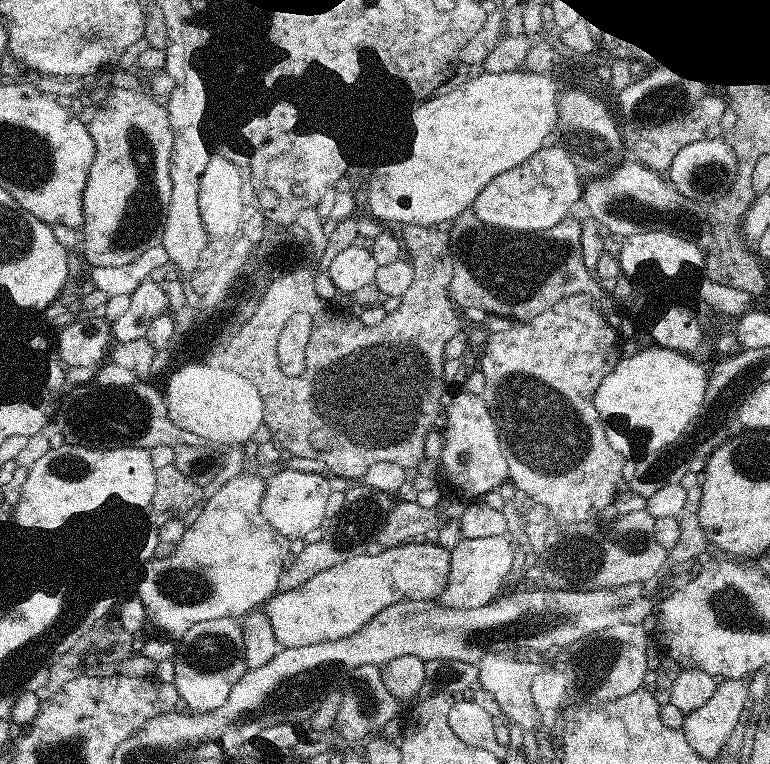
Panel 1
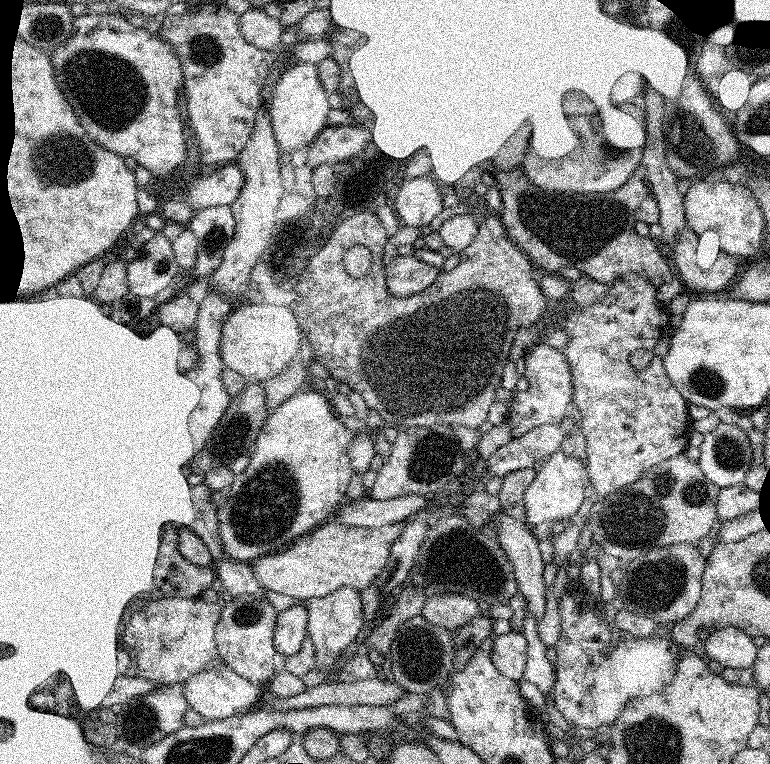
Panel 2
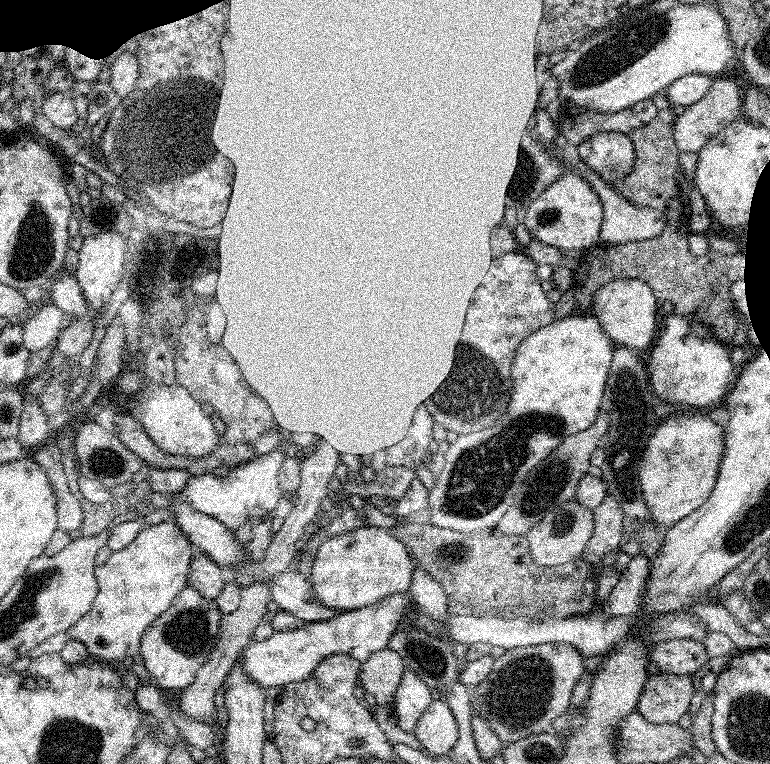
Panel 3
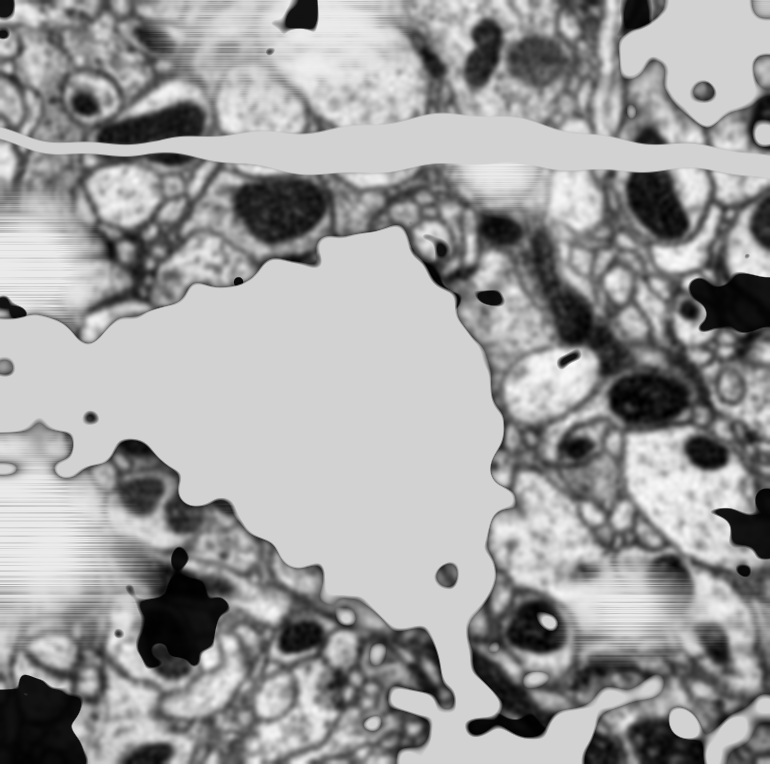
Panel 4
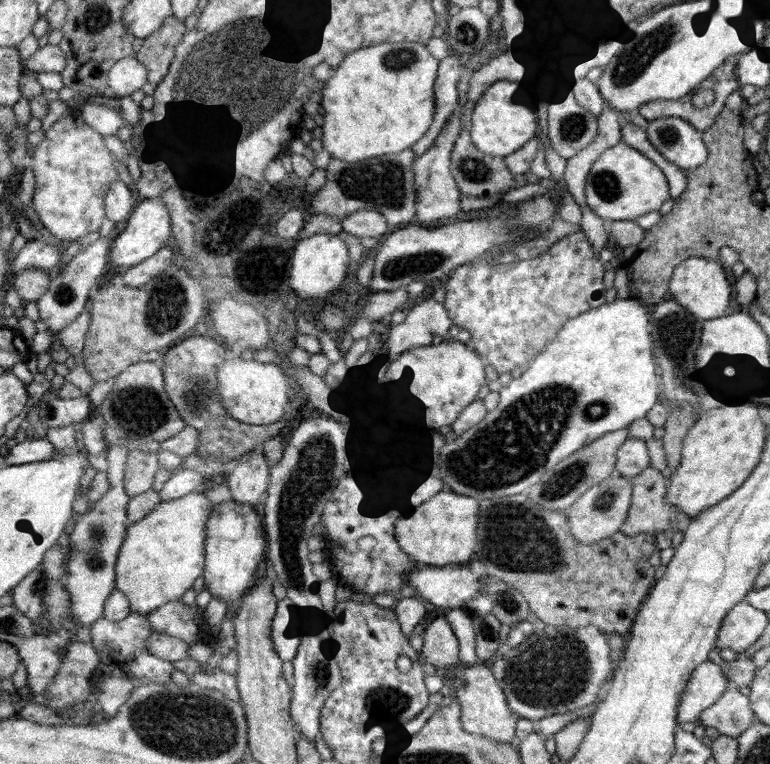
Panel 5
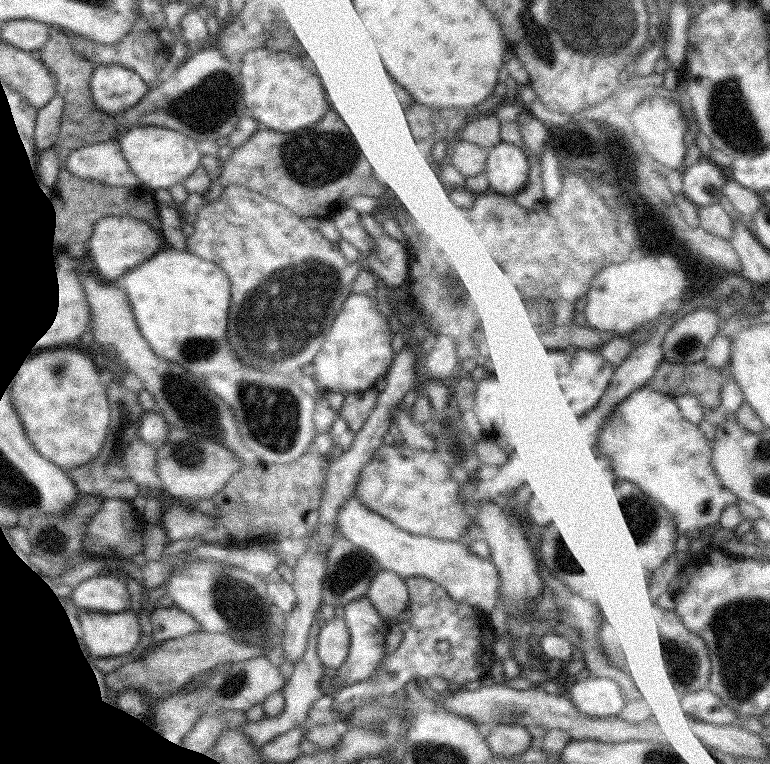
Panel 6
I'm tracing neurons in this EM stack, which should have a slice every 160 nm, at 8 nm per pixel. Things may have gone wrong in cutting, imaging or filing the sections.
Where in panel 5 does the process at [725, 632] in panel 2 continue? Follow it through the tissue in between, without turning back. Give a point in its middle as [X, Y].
[743, 625]

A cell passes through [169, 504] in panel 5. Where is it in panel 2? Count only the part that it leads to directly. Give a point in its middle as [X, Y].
[299, 468]

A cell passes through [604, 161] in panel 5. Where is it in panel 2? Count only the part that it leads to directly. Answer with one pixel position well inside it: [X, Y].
[726, 216]

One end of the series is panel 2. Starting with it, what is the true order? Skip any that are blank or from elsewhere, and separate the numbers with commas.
2, 1, 4, 6, 3, 5

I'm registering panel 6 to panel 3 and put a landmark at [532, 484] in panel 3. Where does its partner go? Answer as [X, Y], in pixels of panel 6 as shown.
[222, 418]

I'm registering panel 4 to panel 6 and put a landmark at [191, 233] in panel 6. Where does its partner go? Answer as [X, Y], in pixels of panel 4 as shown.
[153, 280]

